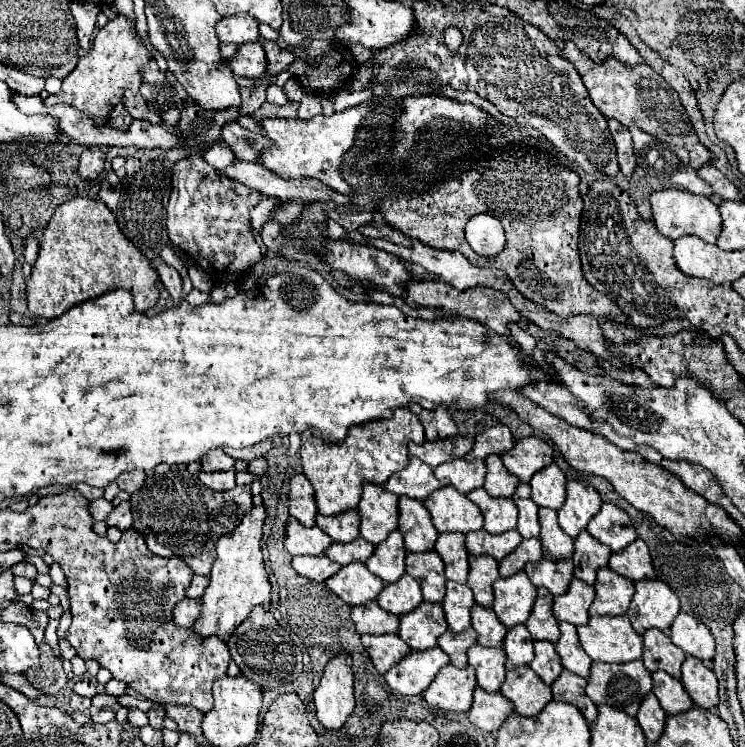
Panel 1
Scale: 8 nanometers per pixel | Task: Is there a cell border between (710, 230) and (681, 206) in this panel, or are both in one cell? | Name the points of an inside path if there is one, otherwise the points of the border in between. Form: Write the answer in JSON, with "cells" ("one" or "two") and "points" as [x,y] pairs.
{"cells":"one","points":[[697,214]]}

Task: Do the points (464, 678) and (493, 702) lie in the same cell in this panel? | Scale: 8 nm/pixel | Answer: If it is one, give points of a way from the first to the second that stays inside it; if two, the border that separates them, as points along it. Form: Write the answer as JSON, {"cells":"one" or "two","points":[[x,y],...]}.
{"cells":"two","points":[[467,713],[470,710],[470,707],[472,707],[473,705],[473,694],[477,686]]}

